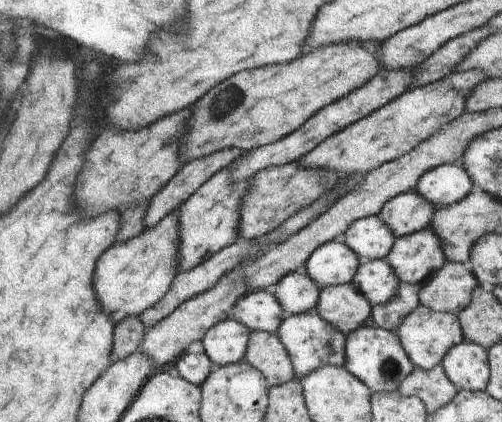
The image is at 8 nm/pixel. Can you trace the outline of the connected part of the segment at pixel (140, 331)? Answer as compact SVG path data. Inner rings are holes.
M128 317L116 324L113 333L113 350L110 364L137 352L142 344L147 327L139 317Z

